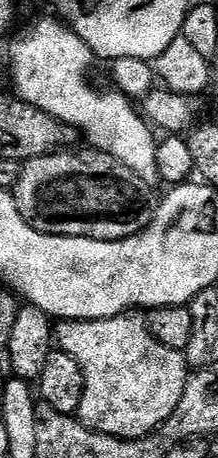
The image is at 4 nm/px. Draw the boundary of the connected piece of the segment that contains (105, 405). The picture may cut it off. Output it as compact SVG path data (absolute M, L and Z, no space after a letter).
M128 312L92 322L63 320L54 327L53 338L58 349L64 350L73 356L73 360L77 360L77 364L81 364L81 372L85 376L85 392L81 396L77 417L85 428L114 438L143 438L165 420L169 420L169 416L173 416L189 377L187 360L184 351L165 348L165 344L155 339L142 313Z

